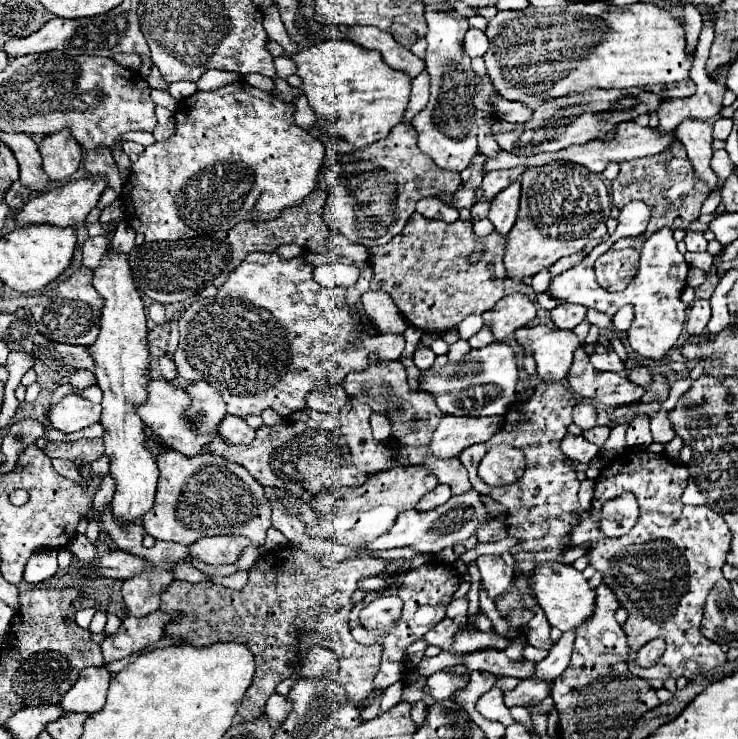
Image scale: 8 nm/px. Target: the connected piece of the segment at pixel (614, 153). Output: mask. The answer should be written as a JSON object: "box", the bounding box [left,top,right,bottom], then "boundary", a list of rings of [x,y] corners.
{"box":[531,121,675,173],"boundary":[[[625,121],[625,123],[619,123],[617,125],[617,131],[615,131],[615,137],[613,139],[593,139],[589,143],[583,143],[583,145],[573,145],[573,147],[567,147],[563,151],[557,151],[557,153],[543,153],[541,161],[537,159],[531,159],[531,163],[551,163],[551,161],[557,161],[557,159],[563,159],[563,161],[571,161],[571,163],[579,163],[579,165],[585,165],[587,169],[591,169],[593,173],[601,173],[605,171],[605,167],[609,163],[621,163],[621,161],[629,161],[629,159],[637,159],[637,157],[647,157],[647,155],[657,155],[661,153],[665,147],[669,147],[669,143],[675,139],[673,133],[669,135],[657,135],[657,129],[651,129],[651,127],[639,127],[637,123],[633,121]]]}

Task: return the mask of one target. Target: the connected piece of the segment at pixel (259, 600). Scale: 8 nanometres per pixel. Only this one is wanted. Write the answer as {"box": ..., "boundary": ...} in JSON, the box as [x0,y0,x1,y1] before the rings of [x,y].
{"box":[161,547,387,719],"boundary":[[[285,547],[261,557],[249,569],[245,589],[239,591],[211,581],[173,581],[161,595],[161,611],[177,617],[167,625],[165,633],[195,647],[225,641],[237,641],[251,647],[257,661],[257,677],[253,679],[247,697],[253,699],[257,695],[257,701],[241,703],[241,719],[257,719],[257,715],[263,715],[265,703],[269,695],[275,693],[275,687],[287,677],[301,677],[301,663],[305,663],[311,645],[325,645],[335,653],[339,661],[337,681],[347,689],[349,703],[355,705],[373,691],[373,679],[379,671],[383,649],[377,643],[365,647],[351,637],[347,627],[349,611],[341,609],[341,601],[351,601],[357,581],[363,575],[377,575],[387,567],[387,561],[371,559],[369,551],[357,553],[357,557],[343,561],[335,569],[325,569],[321,563],[313,561],[311,555],[305,555],[295,547]]]}

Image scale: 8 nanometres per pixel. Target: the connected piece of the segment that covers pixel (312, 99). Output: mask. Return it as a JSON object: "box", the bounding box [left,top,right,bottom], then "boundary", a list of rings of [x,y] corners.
{"box":[291,39,411,149],"boundary":[[[329,39],[329,41],[319,41],[313,47],[299,49],[295,55],[291,55],[291,59],[295,63],[295,73],[303,81],[299,87],[301,93],[307,97],[315,115],[329,123],[331,137],[343,139],[351,143],[353,147],[361,149],[379,139],[385,139],[387,133],[403,121],[403,113],[405,113],[405,107],[409,103],[409,93],[411,93],[411,79],[409,75],[401,75],[401,71],[393,71],[381,59],[381,53],[363,49],[361,45],[355,45],[353,41]]]}

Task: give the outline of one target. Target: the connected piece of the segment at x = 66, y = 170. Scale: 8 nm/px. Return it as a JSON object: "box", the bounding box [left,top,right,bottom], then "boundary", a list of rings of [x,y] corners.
{"box":[39,129,83,181],"boundary":[[[67,129],[47,135],[39,143],[39,153],[43,157],[43,169],[51,181],[61,181],[65,177],[71,177],[79,169],[83,159],[81,145]]]}

